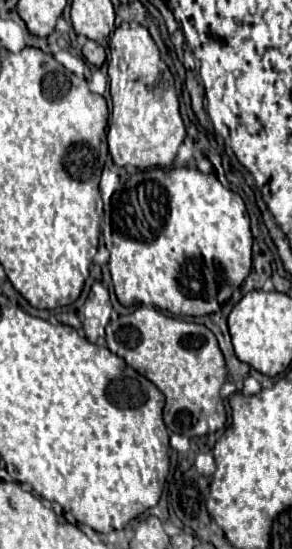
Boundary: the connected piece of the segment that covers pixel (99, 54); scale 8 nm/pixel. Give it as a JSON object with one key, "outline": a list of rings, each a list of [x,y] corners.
{"outline":[[[87,41],[83,45],[83,55],[95,67],[101,67],[105,63],[105,49],[97,41]]]}

